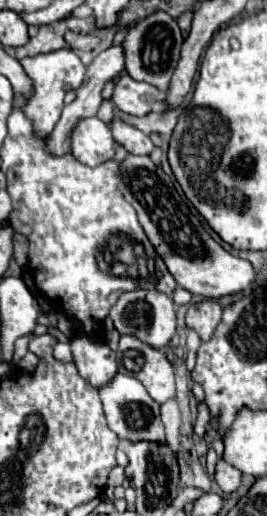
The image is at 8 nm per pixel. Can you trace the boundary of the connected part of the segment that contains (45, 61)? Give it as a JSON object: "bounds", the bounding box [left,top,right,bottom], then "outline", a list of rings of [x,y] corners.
{"bounds":[20,49,86,135],"outline":[[[60,49],[52,53],[42,53],[36,57],[26,57],[20,63],[24,65],[24,71],[34,81],[34,95],[32,95],[32,101],[28,101],[28,105],[24,107],[24,111],[28,113],[28,117],[32,117],[32,123],[36,125],[36,133],[48,135],[52,133],[56,121],[60,119],[62,107],[64,107],[64,95],[68,91],[76,91],[82,85],[86,67],[72,49]]]}

